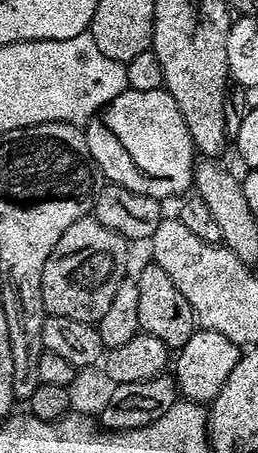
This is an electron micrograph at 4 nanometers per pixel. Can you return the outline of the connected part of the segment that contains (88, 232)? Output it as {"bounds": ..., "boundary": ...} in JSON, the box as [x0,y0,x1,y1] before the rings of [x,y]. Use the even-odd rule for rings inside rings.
{"bounds":[42,216,130,324],"boundary":[[[94,216],[74,220],[62,240],[54,244],[46,268],[42,268],[42,300],[44,309],[54,316],[70,316],[70,320],[82,320],[99,324],[102,315],[110,309],[118,284],[129,277],[128,249],[130,243],[118,232],[106,228]]]}

